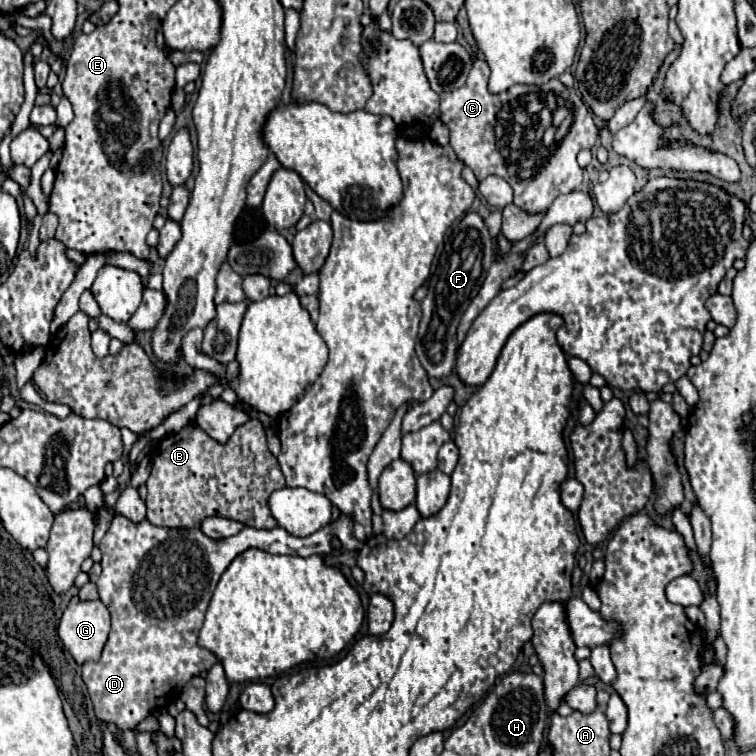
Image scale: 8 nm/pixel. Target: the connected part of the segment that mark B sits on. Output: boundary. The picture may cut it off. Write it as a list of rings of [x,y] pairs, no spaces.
[[[251,419],[237,427],[225,445],[211,439],[201,427],[187,425],[157,445],[147,479],[147,521],[157,527],[193,529],[201,519],[215,515],[255,529],[273,529],[277,521],[271,515],[269,497],[281,487],[285,487],[285,477],[277,457],[267,449],[261,421]]]

